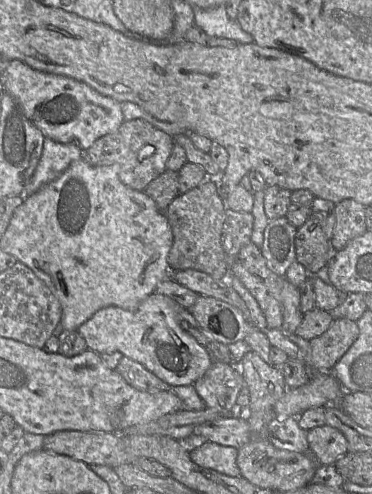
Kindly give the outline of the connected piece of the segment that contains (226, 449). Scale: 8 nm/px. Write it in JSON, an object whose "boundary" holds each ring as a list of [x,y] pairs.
{"boundary":[[[204,442],[189,451],[190,459],[197,465],[232,477],[241,477],[237,465],[238,449],[213,442]]]}

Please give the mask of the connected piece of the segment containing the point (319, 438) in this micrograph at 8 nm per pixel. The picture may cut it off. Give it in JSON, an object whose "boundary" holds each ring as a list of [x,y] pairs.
{"boundary":[[[323,425],[307,431],[309,454],[318,465],[333,465],[348,452],[348,443],[341,431]]]}

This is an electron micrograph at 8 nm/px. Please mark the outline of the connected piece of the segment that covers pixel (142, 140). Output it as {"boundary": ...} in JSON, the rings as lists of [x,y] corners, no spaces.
{"boundary":[[[143,119],[124,121],[114,132],[97,139],[87,150],[83,159],[93,166],[119,165],[120,181],[131,189],[144,191],[148,184],[166,170],[166,162],[173,149],[174,139]]]}

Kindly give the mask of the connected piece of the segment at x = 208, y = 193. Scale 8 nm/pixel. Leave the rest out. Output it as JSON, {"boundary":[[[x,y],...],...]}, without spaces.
{"boundary":[[[206,178],[201,184],[184,194],[177,195],[165,214],[173,233],[173,243],[167,256],[170,271],[194,269],[214,279],[227,279],[228,266],[221,243],[225,202],[219,194],[216,179]]]}

